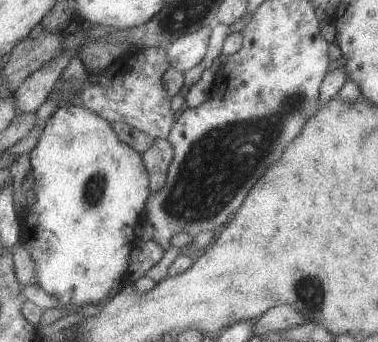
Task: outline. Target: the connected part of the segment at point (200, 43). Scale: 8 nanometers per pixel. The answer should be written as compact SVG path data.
M202 26L195 32L180 36L165 48L170 58L170 66L175 67L182 73L197 66L209 46L209 36L214 26Z

